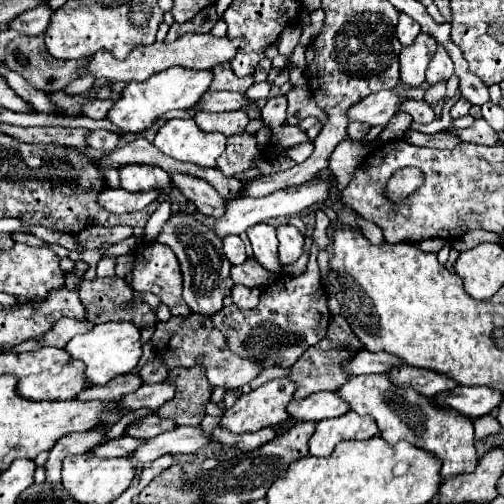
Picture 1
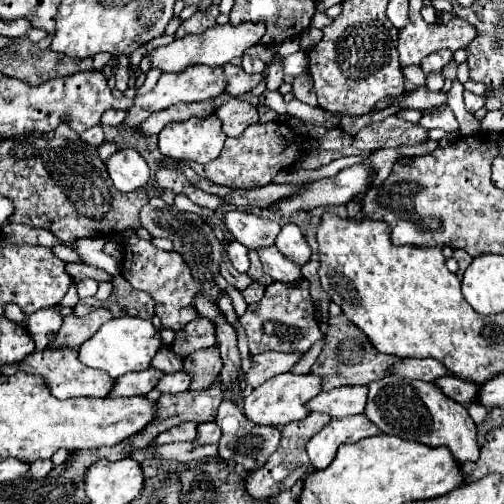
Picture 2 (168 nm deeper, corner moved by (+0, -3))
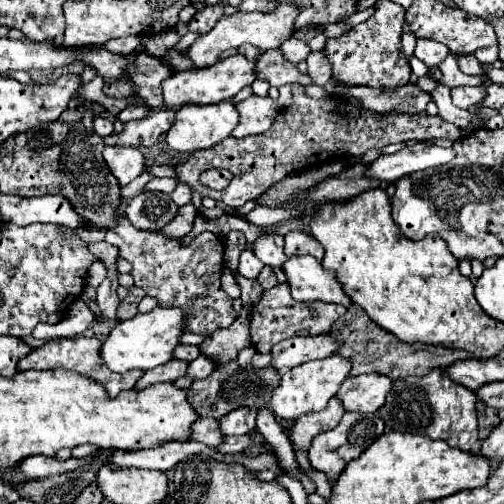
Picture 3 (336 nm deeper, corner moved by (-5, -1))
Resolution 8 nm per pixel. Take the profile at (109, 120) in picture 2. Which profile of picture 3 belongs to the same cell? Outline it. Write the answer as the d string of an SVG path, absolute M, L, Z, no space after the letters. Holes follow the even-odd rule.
M140 104L140 106L128 106L128 108L124 108L124 110L118 114L118 118L120 118L122 122L130 122L130 120L140 120L140 118L144 118L148 112L150 112L150 108L144 106L144 104Z

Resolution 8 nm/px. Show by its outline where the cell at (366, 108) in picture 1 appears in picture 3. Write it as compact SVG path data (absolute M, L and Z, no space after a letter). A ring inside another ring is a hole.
M480 84L480 86L462 86L462 88L452 90L454 104L462 110L468 110L470 106L478 104L480 100L484 100L484 96L486 96L486 86L484 84Z

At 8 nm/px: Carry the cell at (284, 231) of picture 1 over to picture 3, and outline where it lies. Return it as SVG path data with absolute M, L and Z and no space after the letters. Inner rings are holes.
M292 230L284 236L284 242L286 242L286 254L288 256L304 256L304 254L310 254L318 260L322 260L324 256L324 248L316 242L316 238L312 238L310 234L302 232L302 230Z

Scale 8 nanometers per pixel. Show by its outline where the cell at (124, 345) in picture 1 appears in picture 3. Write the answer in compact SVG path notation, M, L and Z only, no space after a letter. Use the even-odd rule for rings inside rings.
M154 308L146 314L136 314L130 320L120 322L110 336L106 338L102 346L102 360L106 360L106 366L114 372L126 372L126 370L150 370L160 364L166 364L174 358L174 348L180 342L180 336L184 334L186 314L180 308Z

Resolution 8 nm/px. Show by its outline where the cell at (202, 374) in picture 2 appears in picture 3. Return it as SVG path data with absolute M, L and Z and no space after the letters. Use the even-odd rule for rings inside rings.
M242 308L234 324L230 324L228 328L216 330L200 344L202 354L206 354L208 358L214 358L220 364L234 360L238 352L250 344L250 328L248 328L250 318L252 318L252 312L248 308Z

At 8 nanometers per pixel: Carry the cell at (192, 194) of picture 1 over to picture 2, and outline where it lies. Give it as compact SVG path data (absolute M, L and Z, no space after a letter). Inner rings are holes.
M229 210L223 214L225 228L247 248L257 250L261 246L271 246L281 230L281 226L273 220L259 218L249 212Z

